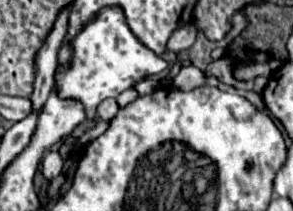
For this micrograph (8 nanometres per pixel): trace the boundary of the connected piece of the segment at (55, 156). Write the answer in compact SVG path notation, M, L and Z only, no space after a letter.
M48 151L44 161L42 161L42 173L46 179L54 179L62 173L62 167L64 167L64 161L60 157L58 151Z

